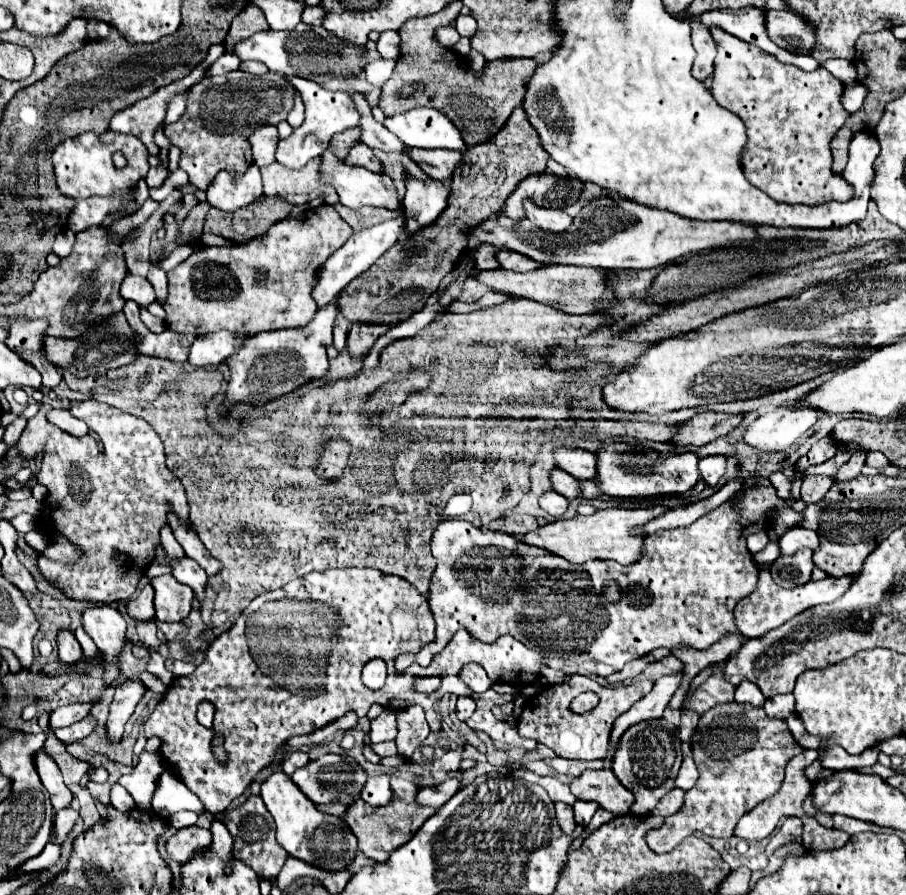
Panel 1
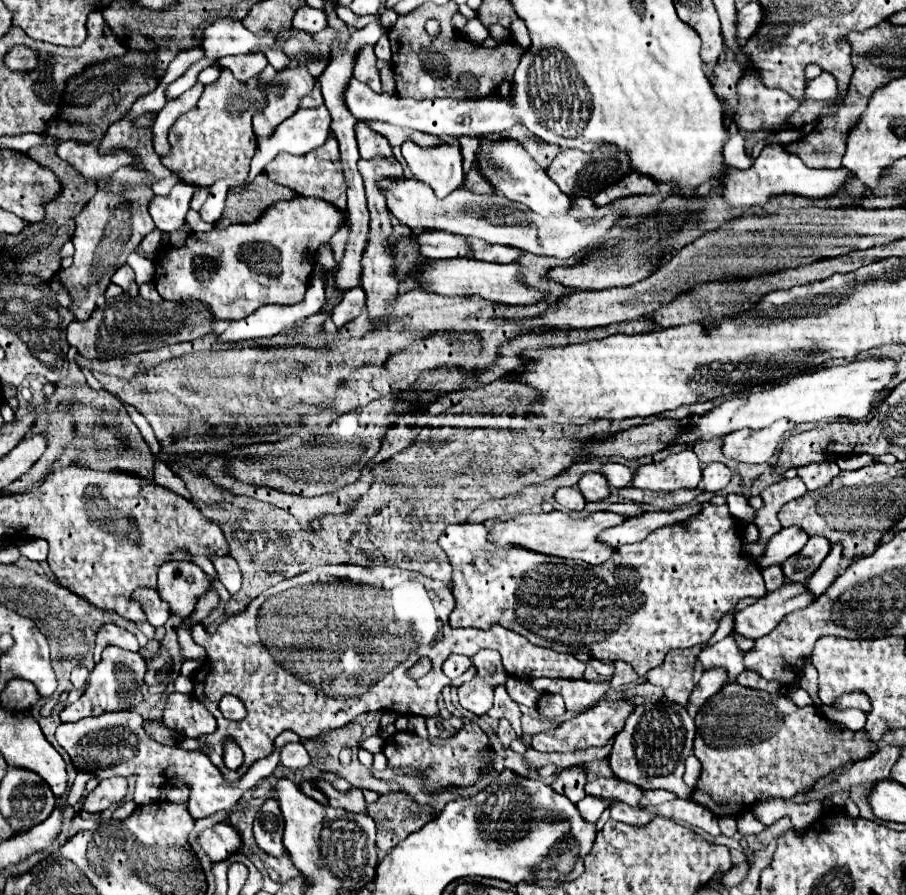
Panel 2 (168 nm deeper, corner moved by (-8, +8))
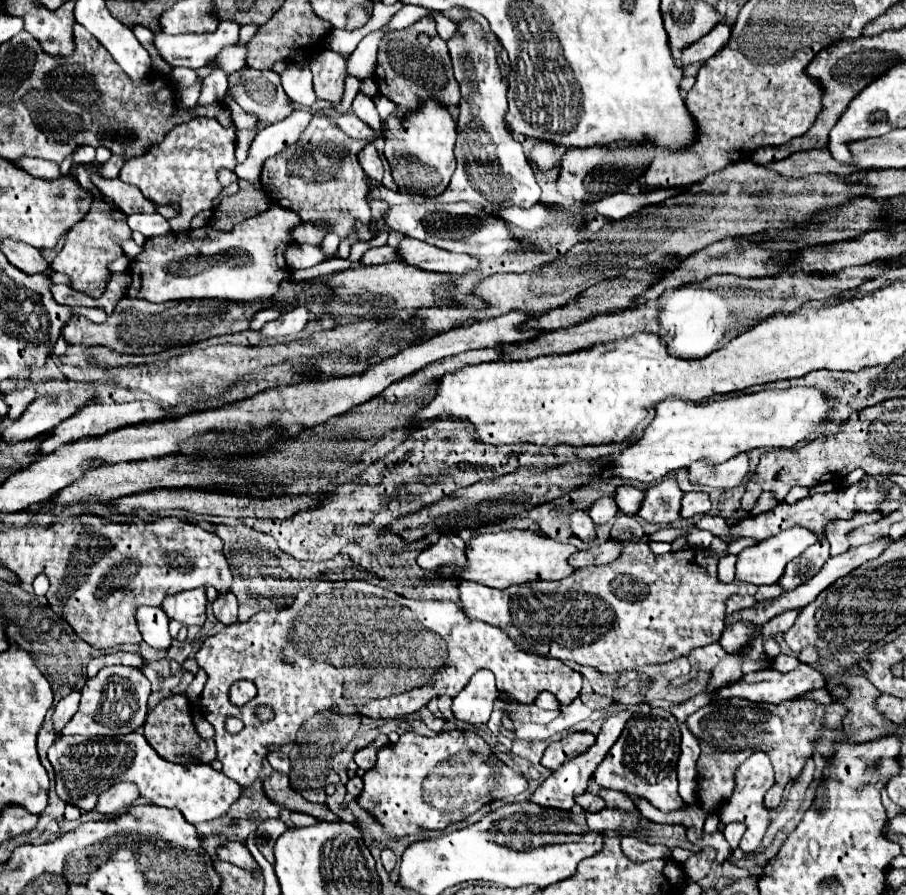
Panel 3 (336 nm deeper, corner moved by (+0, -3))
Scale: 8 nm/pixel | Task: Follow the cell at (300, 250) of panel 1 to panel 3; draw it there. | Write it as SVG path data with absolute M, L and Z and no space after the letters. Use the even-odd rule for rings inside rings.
M275 205L237 223L231 231L209 229L203 239L191 239L187 233L149 237L129 267L131 283L125 295L149 303L187 297L219 297L247 303L271 299L281 289L283 279L289 277L283 253L293 243L289 229L299 223L301 219L293 211Z

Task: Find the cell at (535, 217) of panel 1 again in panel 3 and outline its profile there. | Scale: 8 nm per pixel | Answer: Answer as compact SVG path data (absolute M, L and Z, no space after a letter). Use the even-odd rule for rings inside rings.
M473 19L457 21L457 33L447 41L453 61L455 79L461 89L459 117L457 117L457 143L455 159L457 169L449 187L441 193L441 203L467 201L481 207L523 207L529 209L539 203L541 189L535 181L535 173L525 159L521 143L511 137L505 123L507 113L507 83L503 83L497 53L485 39L481 25Z

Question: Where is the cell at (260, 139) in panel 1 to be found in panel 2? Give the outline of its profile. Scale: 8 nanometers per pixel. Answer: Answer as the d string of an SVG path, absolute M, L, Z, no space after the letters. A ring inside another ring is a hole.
M287 68L277 72L275 86L267 92L265 110L253 116L253 130L257 138L273 136L275 128L293 116L299 108L299 100L315 86L315 78L305 68Z

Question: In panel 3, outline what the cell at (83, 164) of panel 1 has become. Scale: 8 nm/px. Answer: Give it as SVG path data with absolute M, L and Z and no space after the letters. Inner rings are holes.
M19 157L15 165L23 171L27 171L33 177L39 179L53 179L59 175L59 165L57 163L47 163L45 159L33 159L33 157Z

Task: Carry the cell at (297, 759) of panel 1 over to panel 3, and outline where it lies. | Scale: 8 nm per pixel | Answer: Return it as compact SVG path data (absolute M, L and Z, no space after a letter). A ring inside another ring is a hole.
M271 751L269 755L267 755L267 761L269 761L269 765L275 769L275 771L279 771L279 773L287 773L291 767L289 767L289 757L285 755L285 753L281 753L281 751Z

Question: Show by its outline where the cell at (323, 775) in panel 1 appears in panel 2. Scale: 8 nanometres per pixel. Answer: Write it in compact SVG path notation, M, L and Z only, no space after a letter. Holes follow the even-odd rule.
M303 780L301 782L301 790L307 794L307 796L311 796L311 798L315 798L317 802L321 802L321 804L327 804L327 796L313 784L313 780Z

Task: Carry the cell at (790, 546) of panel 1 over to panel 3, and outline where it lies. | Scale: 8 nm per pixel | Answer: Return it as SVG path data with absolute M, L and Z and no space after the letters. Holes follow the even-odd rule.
M795 525L789 531L781 531L775 537L769 537L765 541L761 541L755 547L747 547L737 555L737 563L735 563L735 579L737 581L745 581L745 583L753 583L753 585L773 585L779 581L779 577L783 575L785 565L795 559L797 555L801 555L801 551L805 551L809 545L817 543L817 535L813 531L809 531L807 527Z

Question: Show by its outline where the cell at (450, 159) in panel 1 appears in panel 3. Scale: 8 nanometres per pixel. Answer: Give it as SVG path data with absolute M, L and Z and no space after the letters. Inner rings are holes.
M351 111L337 117L337 125L341 127L341 131L345 131L349 137L353 139L369 139L369 137L379 137L379 131L373 131L371 127L365 127L365 123L361 123L361 119L357 119L357 115L353 115Z

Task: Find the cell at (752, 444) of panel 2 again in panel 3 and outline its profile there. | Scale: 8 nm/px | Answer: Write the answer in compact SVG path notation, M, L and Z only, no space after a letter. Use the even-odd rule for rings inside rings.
M741 453L725 463L719 463L717 467L705 467L705 463L691 463L687 467L687 473L689 473L687 477L693 485L731 489L743 483L747 469L749 469L749 457L747 453Z

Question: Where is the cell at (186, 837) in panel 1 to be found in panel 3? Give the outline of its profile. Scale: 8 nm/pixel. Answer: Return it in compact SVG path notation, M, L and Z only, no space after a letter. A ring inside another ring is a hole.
M227 843L225 847L219 847L217 849L219 851L219 859L221 861L229 861L229 863L233 863L233 865L237 865L237 867L241 867L241 869L247 869L247 871L251 871L255 877L257 877L257 861L251 857L251 853L249 853L249 849L243 845L243 843Z

